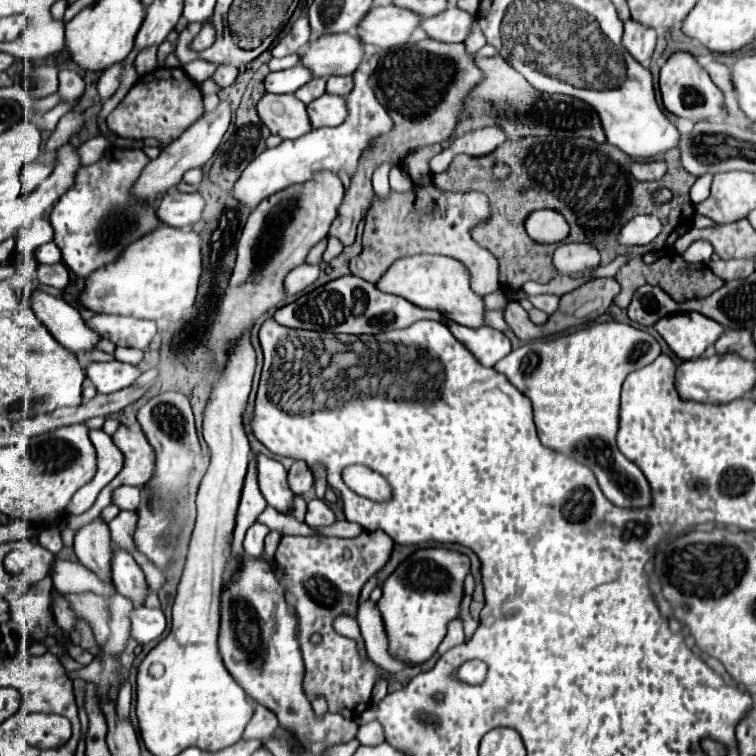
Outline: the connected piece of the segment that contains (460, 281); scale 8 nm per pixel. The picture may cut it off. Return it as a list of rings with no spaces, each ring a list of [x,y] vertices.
[[[414,255],[414,257],[402,257],[386,271],[386,275],[376,283],[380,291],[400,295],[408,299],[410,303],[424,307],[424,309],[436,309],[446,319],[452,319],[466,327],[486,327],[486,307],[484,297],[474,293],[470,287],[470,271],[452,257],[434,257],[434,255]]]

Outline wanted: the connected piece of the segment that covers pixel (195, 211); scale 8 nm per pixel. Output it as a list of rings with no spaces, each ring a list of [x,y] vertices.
[[[168,191],[158,205],[158,217],[170,227],[190,227],[202,219],[204,197],[200,193]]]

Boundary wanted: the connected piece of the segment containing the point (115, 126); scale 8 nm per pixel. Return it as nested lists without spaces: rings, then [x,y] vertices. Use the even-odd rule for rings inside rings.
[[[156,67],[154,71],[142,75],[134,87],[128,91],[128,95],[122,99],[122,103],[108,115],[106,123],[108,129],[118,137],[128,139],[156,139],[162,147],[178,139],[194,119],[198,119],[204,113],[204,97],[184,69],[180,67]]]

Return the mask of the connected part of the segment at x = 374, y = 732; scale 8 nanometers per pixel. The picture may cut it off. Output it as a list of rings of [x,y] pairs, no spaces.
[[[366,723],[358,729],[356,739],[360,741],[360,745],[378,745],[384,741],[382,727],[378,727],[378,723]]]

